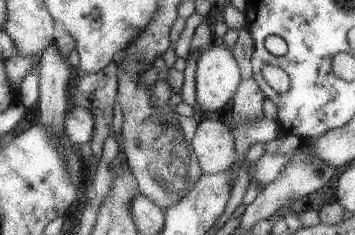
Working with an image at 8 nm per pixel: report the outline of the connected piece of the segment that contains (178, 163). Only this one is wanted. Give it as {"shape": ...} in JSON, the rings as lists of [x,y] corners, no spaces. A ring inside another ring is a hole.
{"shape":[[[127,48],[116,57],[117,84],[119,85],[117,102],[120,104],[123,115],[121,133],[124,136],[125,157],[139,183],[139,192],[166,211],[192,189],[193,184],[203,173],[191,142],[199,122],[192,116],[181,116],[174,112],[173,107],[168,103],[149,110],[154,86],[138,85],[142,72],[129,74],[119,69],[119,63],[123,62],[126,52]]]}

